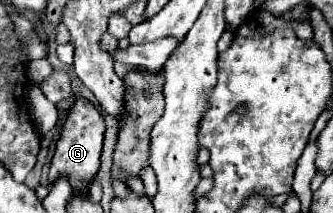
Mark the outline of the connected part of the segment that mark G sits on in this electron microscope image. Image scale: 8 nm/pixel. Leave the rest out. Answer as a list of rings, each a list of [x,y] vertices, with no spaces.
[[[83,95],[75,97],[75,103],[71,105],[65,125],[61,129],[61,137],[57,141],[57,149],[51,161],[51,169],[49,169],[49,181],[55,181],[57,175],[65,173],[71,181],[73,191],[87,191],[87,185],[91,183],[91,179],[95,177],[97,169],[99,169],[99,157],[101,157],[101,147],[103,147],[103,133],[105,133],[105,121],[101,117],[101,113],[97,111],[97,107],[85,99]]]

